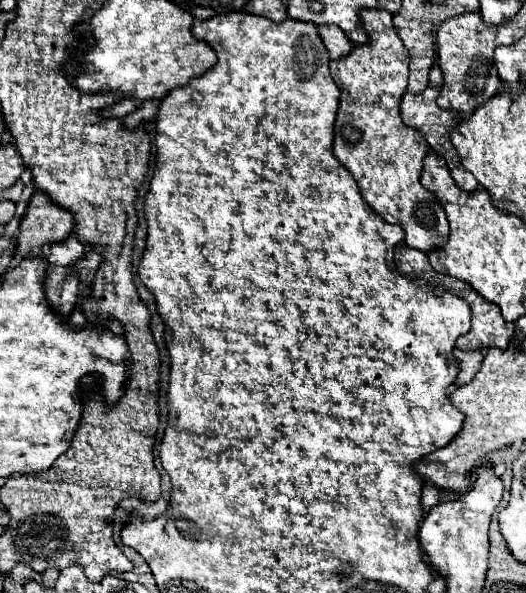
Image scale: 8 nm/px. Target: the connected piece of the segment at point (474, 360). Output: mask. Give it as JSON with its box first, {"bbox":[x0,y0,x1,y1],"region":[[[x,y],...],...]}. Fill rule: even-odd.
{"bbox":[454,351,482,387],"region":[[[466,351],[466,357],[460,357],[458,361],[458,367],[460,367],[460,373],[454,381],[456,387],[468,383],[480,369],[480,363],[482,363],[482,351]]]}

